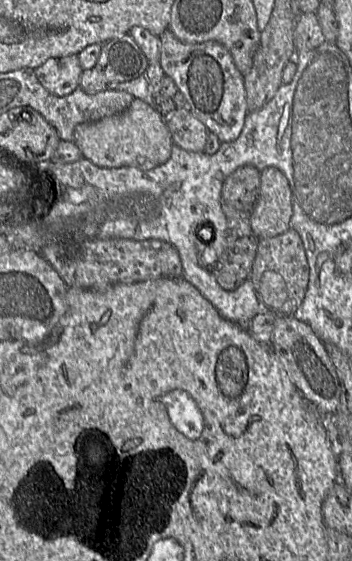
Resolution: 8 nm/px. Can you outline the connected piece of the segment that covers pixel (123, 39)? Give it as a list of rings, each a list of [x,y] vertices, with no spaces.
[[[125,34],[102,44],[95,68],[108,83],[124,83],[144,75],[149,64],[134,38]]]

